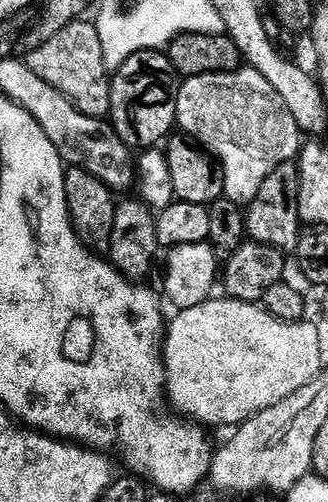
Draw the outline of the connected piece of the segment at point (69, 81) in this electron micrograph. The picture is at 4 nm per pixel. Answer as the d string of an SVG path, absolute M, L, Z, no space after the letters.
M78 21L69 23L59 33L43 41L38 47L24 56L23 62L40 77L47 81L51 89L55 89L67 101L71 101L78 111L96 119L105 119L110 114L109 86L110 72L105 65L105 54L101 45L101 38L97 32L96 22Z

